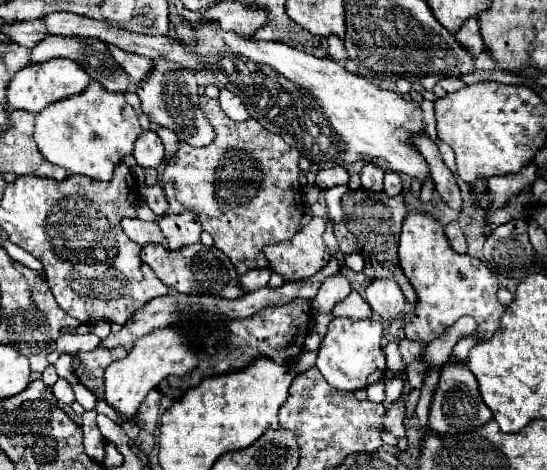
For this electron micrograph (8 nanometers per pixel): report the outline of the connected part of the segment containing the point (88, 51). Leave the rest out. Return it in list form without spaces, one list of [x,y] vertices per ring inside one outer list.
[[[48,34],[44,36],[34,48],[30,48],[30,58],[32,62],[46,62],[52,58],[70,58],[74,62],[78,62],[80,66],[86,68],[88,76],[94,80],[100,80],[106,90],[116,90],[116,92],[128,92],[130,86],[130,78],[126,76],[126,72],[122,72],[122,68],[118,66],[118,62],[110,56],[108,48],[104,42],[90,38],[88,42],[82,36],[56,36],[56,34]]]

